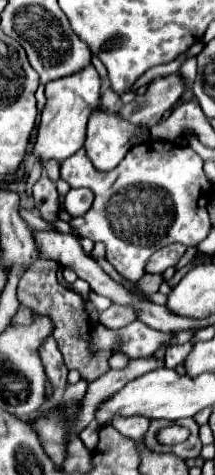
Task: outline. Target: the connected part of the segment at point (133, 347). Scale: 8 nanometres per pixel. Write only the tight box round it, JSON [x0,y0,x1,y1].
[91,321,175,359]

